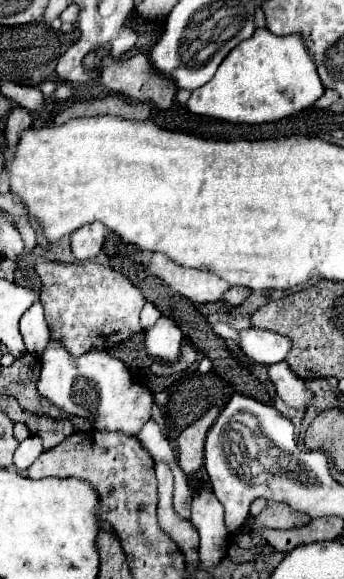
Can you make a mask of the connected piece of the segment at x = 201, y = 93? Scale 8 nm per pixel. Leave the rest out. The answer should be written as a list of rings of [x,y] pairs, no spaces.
[[[255,29],[251,39],[231,49],[215,77],[191,93],[187,109],[229,123],[269,123],[311,107],[323,91],[313,55],[309,55],[307,41],[301,35],[277,37],[269,29]]]

